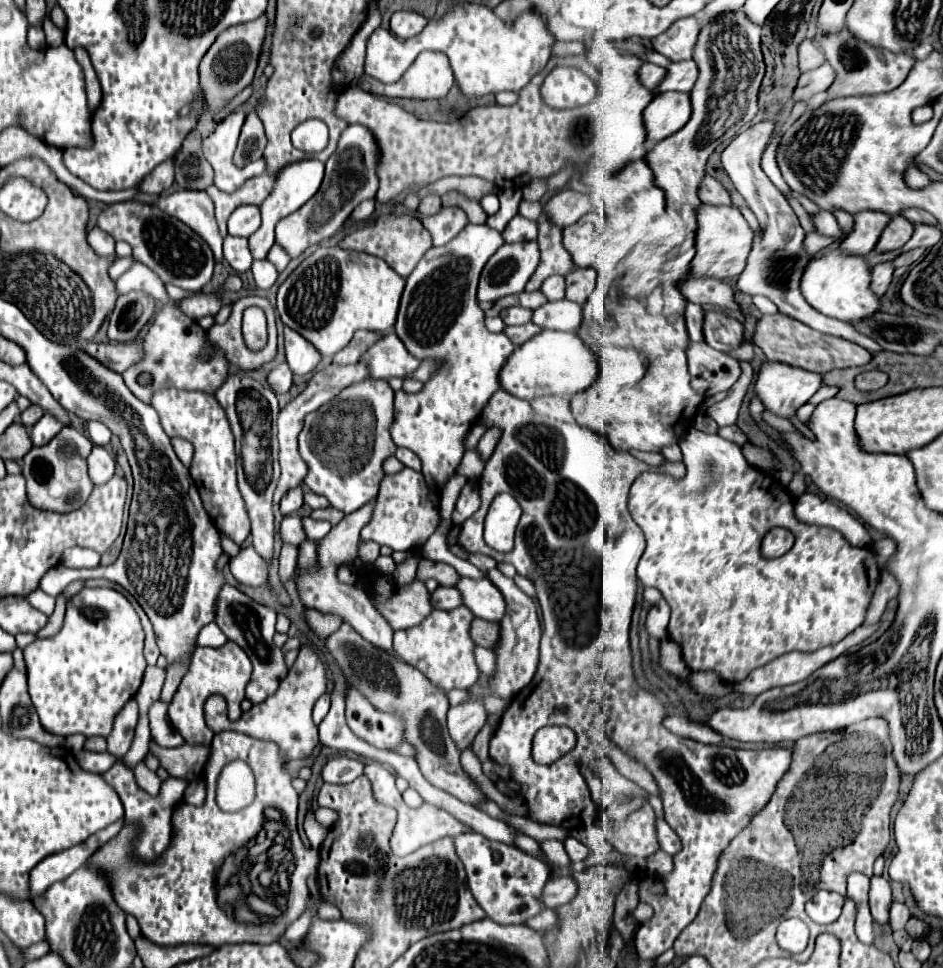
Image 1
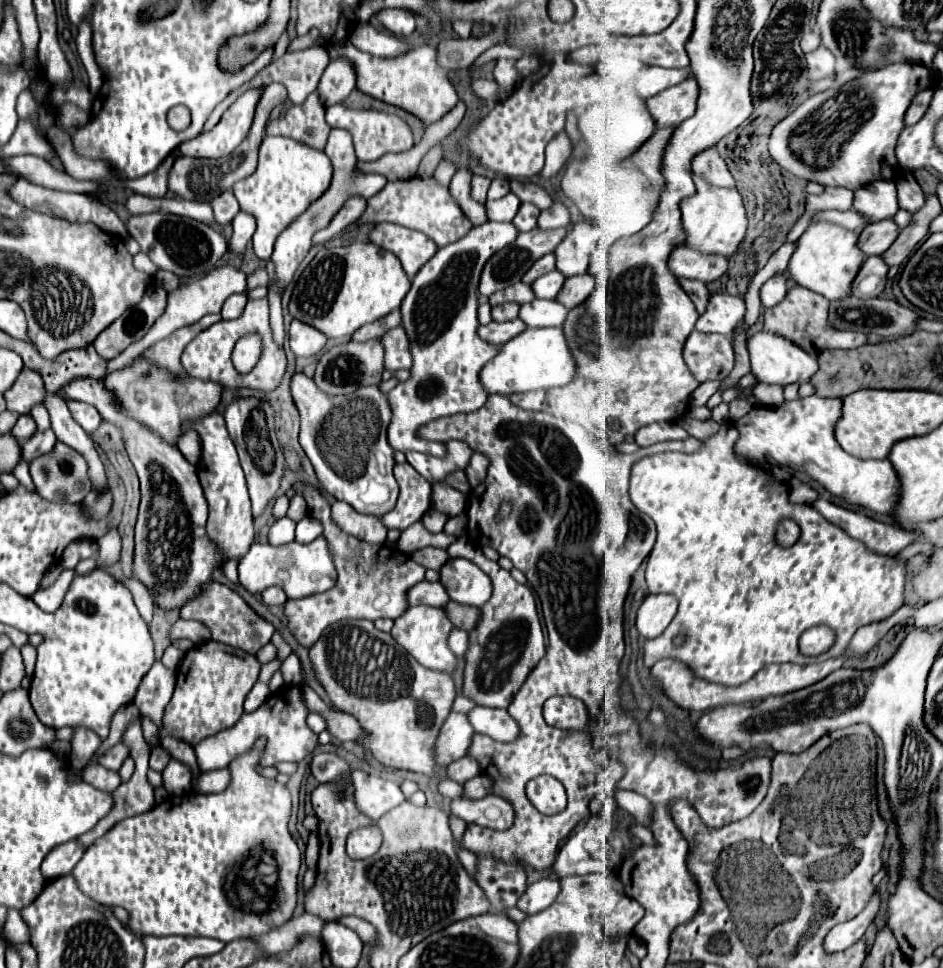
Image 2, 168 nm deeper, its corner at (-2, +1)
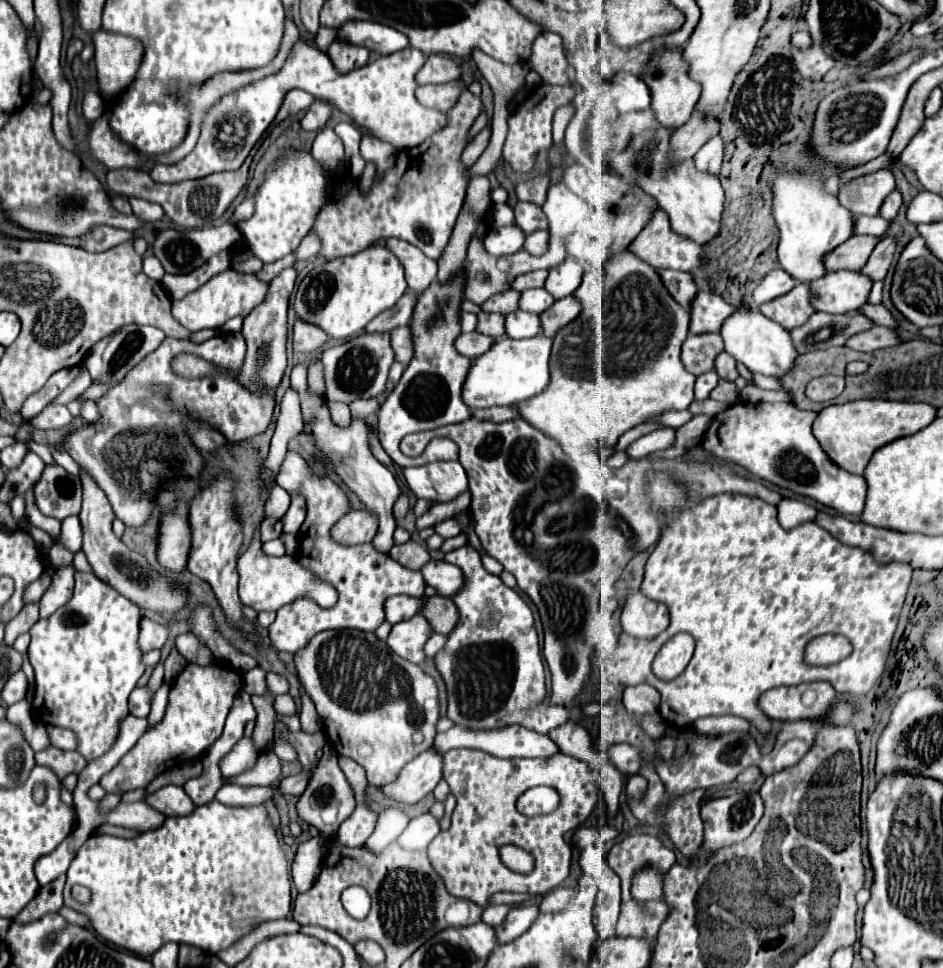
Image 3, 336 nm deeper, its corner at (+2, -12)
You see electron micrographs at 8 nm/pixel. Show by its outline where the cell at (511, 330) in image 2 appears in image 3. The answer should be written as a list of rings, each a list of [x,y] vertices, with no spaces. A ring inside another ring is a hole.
[[[473,331],[473,333],[461,333],[459,339],[455,341],[455,347],[461,355],[465,355],[469,359],[477,359],[481,353],[487,353],[487,349],[493,343],[495,343],[493,337],[487,337],[487,335]]]

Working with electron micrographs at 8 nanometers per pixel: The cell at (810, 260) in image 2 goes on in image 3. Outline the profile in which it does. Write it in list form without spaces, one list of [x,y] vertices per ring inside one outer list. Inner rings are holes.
[[[783,173],[773,185],[773,215],[781,231],[779,265],[799,283],[811,283],[827,275],[823,265],[827,253],[853,235],[853,215],[839,205],[837,197],[823,191],[823,179],[815,173]]]

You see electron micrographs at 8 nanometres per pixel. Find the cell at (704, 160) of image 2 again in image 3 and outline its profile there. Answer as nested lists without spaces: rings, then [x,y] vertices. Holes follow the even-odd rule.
[[[713,137],[709,139],[693,157],[693,163],[699,171],[703,173],[715,173],[719,175],[721,171],[721,163],[723,163],[723,141],[721,137]]]

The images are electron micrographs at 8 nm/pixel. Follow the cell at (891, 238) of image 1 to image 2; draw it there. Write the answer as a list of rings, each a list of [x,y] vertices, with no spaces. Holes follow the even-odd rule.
[[[879,220],[875,224],[867,224],[857,240],[857,248],[865,256],[879,256],[885,252],[885,248],[891,246],[895,240],[895,234],[899,232],[899,226],[893,220]]]

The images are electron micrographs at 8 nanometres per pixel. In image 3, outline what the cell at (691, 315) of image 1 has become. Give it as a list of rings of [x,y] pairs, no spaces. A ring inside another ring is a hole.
[[[663,269],[663,271],[659,271],[659,275],[661,275],[661,281],[665,283],[667,291],[673,295],[673,299],[681,307],[689,309],[691,301],[695,299],[695,291],[699,291],[695,281],[693,281],[693,277],[689,273],[671,271],[671,269]]]

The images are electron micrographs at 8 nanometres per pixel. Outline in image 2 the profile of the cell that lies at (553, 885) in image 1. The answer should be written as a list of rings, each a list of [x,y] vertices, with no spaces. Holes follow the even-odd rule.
[[[543,878],[543,880],[531,884],[523,892],[523,896],[517,902],[517,908],[521,912],[529,914],[529,916],[537,914],[537,912],[549,908],[553,904],[553,900],[555,900],[557,894],[559,894],[559,880],[555,880],[555,878]]]

